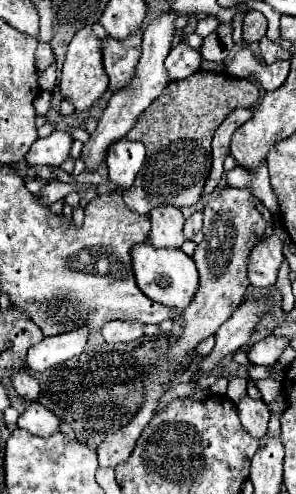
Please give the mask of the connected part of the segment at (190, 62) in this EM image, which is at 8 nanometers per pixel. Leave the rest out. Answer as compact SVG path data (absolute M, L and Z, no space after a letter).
M183 42L177 44L165 58L165 68L171 80L187 78L189 74L199 70L199 64L201 64L201 54L197 50L189 50L189 46L185 46Z

